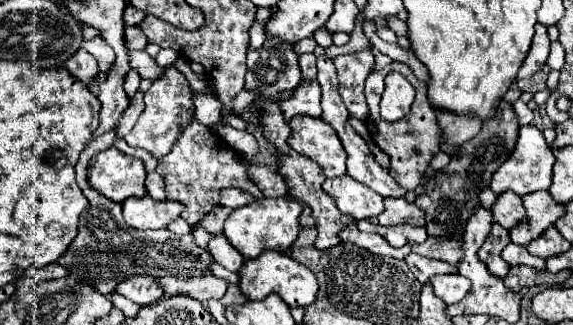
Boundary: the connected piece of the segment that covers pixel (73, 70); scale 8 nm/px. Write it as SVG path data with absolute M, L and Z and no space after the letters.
M84 48L76 50L76 54L70 56L64 66L70 70L70 74L74 74L76 80L82 80L84 84L90 84L90 80L98 74L94 56L90 56L90 52L86 52Z

